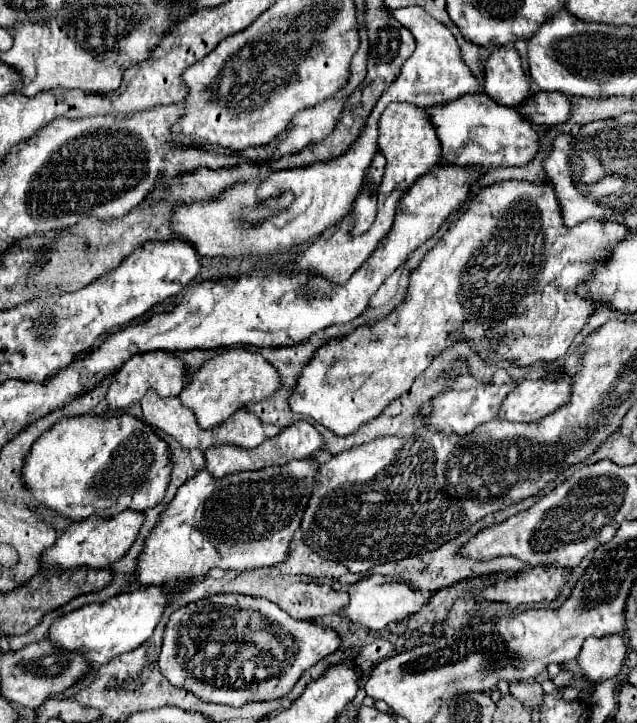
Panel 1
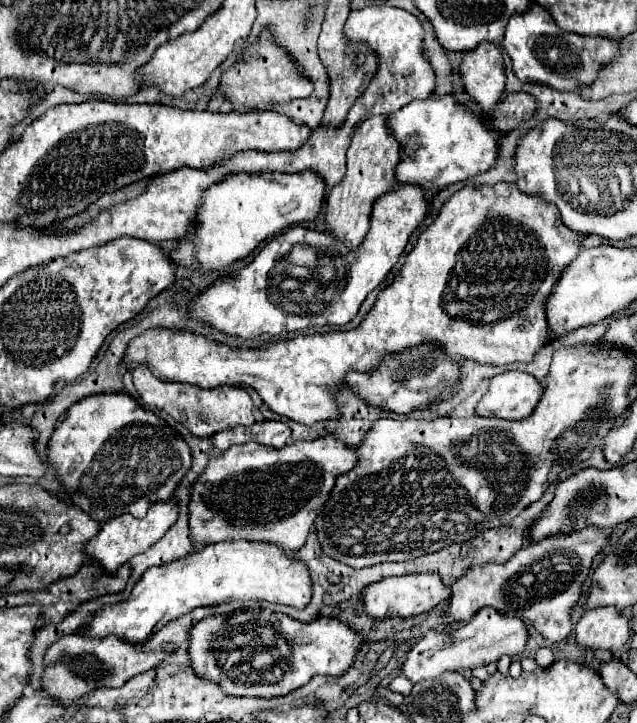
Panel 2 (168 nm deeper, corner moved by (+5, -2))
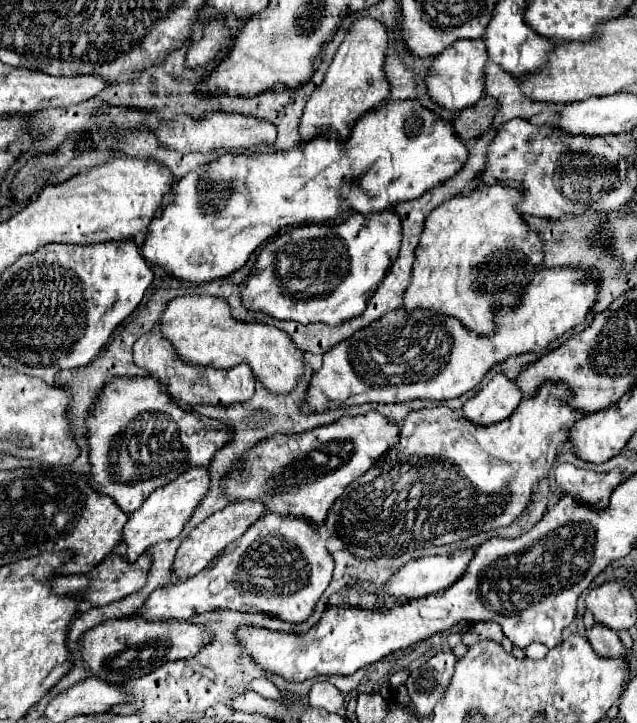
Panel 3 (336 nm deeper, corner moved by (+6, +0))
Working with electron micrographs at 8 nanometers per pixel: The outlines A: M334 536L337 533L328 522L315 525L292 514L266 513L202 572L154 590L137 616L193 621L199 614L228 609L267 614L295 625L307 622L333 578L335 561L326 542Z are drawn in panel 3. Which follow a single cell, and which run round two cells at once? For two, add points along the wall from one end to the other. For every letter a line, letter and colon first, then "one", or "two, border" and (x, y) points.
A: one

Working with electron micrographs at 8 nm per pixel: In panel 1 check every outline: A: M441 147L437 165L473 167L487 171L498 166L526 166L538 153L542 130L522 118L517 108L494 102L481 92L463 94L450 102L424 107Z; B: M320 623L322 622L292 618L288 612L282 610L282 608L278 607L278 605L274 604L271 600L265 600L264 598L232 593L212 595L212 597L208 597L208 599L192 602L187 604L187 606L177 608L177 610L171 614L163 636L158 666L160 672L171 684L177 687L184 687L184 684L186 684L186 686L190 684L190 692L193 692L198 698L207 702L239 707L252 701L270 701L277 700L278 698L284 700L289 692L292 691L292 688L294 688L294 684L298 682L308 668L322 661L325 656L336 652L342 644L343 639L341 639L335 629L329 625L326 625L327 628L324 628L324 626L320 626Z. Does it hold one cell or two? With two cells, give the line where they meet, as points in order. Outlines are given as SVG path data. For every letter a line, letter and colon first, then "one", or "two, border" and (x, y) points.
A: one
B: one

